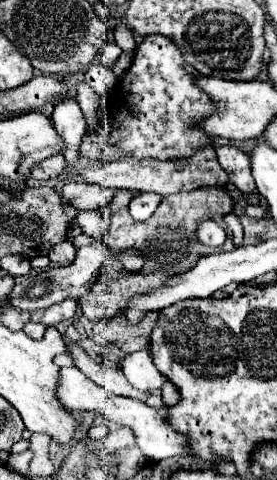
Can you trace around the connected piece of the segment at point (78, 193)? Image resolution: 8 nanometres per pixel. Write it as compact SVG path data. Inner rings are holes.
M70 181L62 187L64 203L74 205L76 209L100 209L112 201L118 189L110 189L98 183L82 183Z

